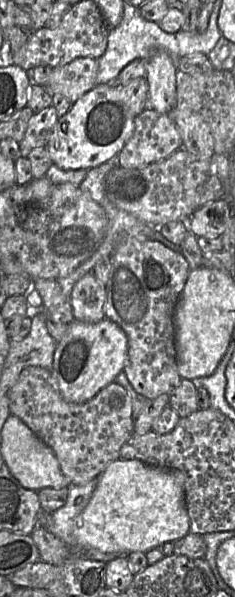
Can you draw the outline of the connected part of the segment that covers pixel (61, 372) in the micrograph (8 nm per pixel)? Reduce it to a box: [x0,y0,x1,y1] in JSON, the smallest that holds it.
[51,318,127,404]

